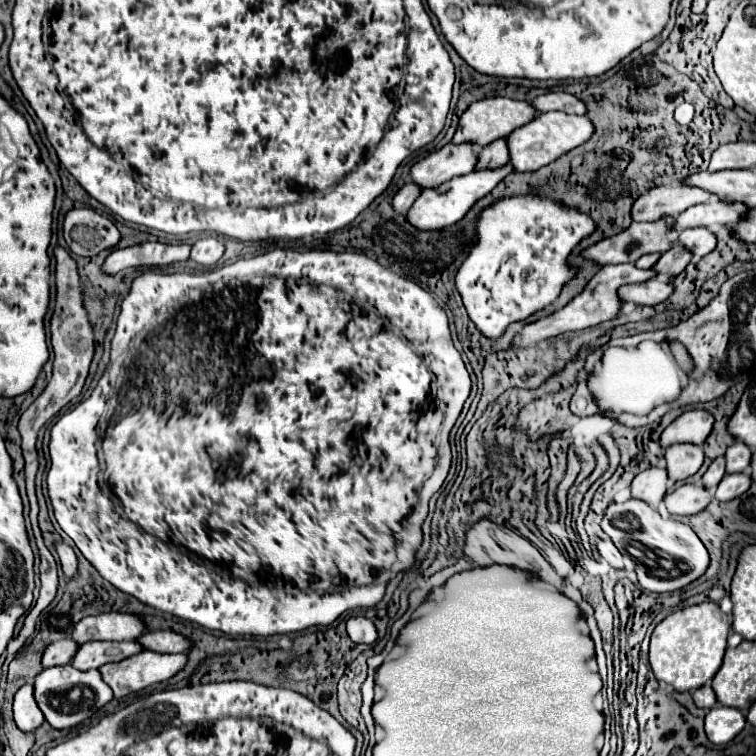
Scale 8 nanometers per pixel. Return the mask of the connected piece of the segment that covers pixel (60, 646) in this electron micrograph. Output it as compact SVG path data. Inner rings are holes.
M61 639L57 643L51 643L43 653L43 667L71 663L73 657L77 655L77 649L79 649L79 643L73 639Z

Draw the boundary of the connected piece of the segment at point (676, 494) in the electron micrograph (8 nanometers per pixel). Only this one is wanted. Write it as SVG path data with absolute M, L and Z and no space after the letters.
M685 483L667 495L667 511L671 515L697 515L711 501L709 491L697 483Z

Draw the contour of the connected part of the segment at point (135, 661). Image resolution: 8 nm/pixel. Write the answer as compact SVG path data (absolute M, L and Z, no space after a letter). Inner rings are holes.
M137 653L125 661L103 665L99 671L105 683L113 689L115 697L127 697L131 691L137 693L149 685L161 683L177 675L187 665L187 655L163 655L163 653Z

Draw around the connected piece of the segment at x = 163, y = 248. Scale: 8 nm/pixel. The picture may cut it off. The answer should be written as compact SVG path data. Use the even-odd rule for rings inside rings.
M141 243L135 247L115 249L107 257L103 271L115 275L127 267L163 267L175 261L187 261L191 245L167 245L167 243Z

